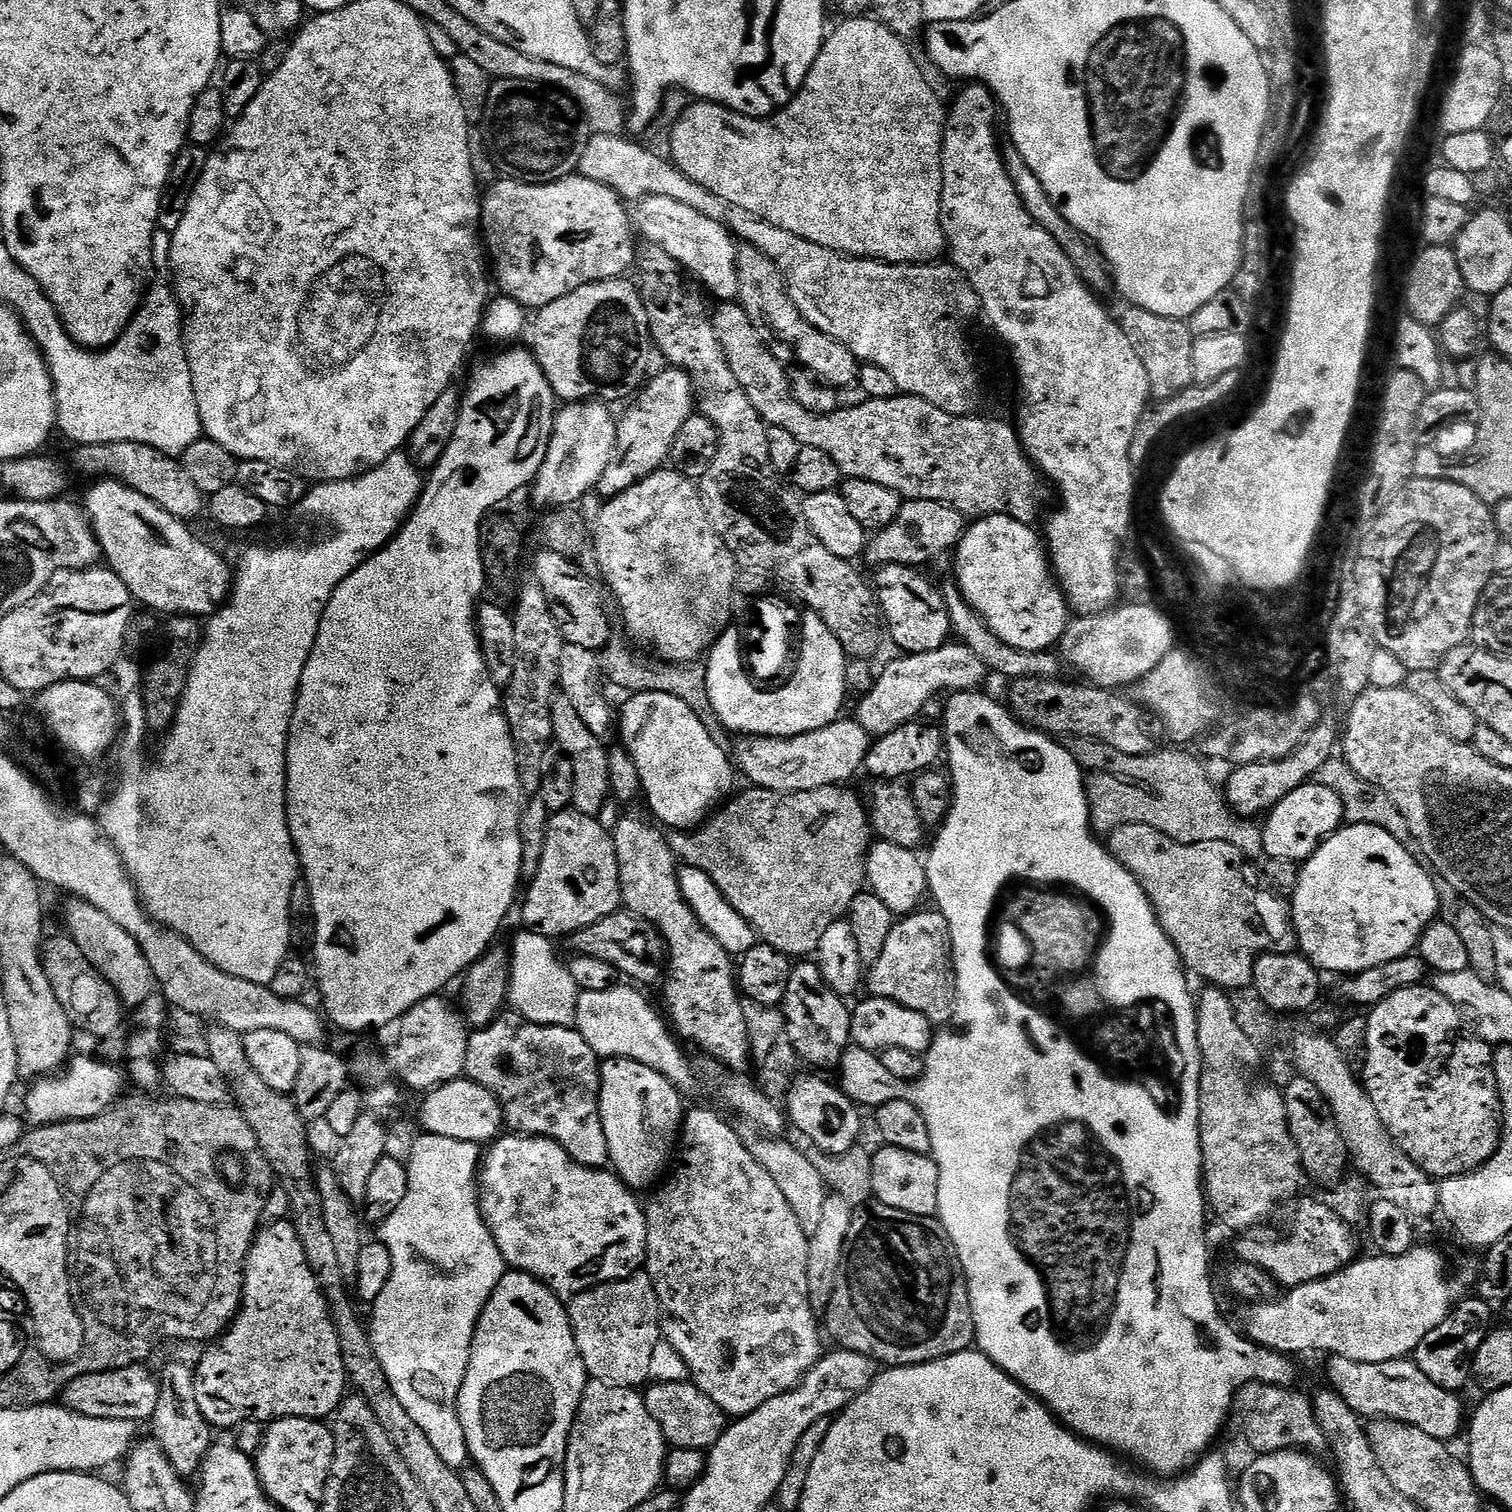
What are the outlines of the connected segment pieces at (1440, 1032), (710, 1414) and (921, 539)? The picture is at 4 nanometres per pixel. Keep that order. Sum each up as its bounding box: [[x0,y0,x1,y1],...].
[[1362,986,1502,1181],[643,1382,730,1450],[866,500,966,568]]

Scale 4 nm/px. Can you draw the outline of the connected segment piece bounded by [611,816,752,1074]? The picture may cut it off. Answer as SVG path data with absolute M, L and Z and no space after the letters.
M624 816L611 833L618 854L623 907L639 920L653 924L660 931L666 949L666 975L662 989L667 1023L681 1041L697 1044L706 1055L725 1064L729 1073L747 1073L752 1047L746 1034L744 1004L733 957L722 950L714 938L710 938L702 922L698 922L690 910L686 898L682 898L678 861L668 844L668 836L660 833L660 828L648 820L640 816Z

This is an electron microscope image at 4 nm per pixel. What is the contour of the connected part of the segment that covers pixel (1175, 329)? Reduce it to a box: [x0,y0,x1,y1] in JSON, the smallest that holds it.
[1118,306,1194,401]

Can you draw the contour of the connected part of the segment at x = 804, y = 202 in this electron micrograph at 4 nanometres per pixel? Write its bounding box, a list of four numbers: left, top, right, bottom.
[670,18,946,264]

